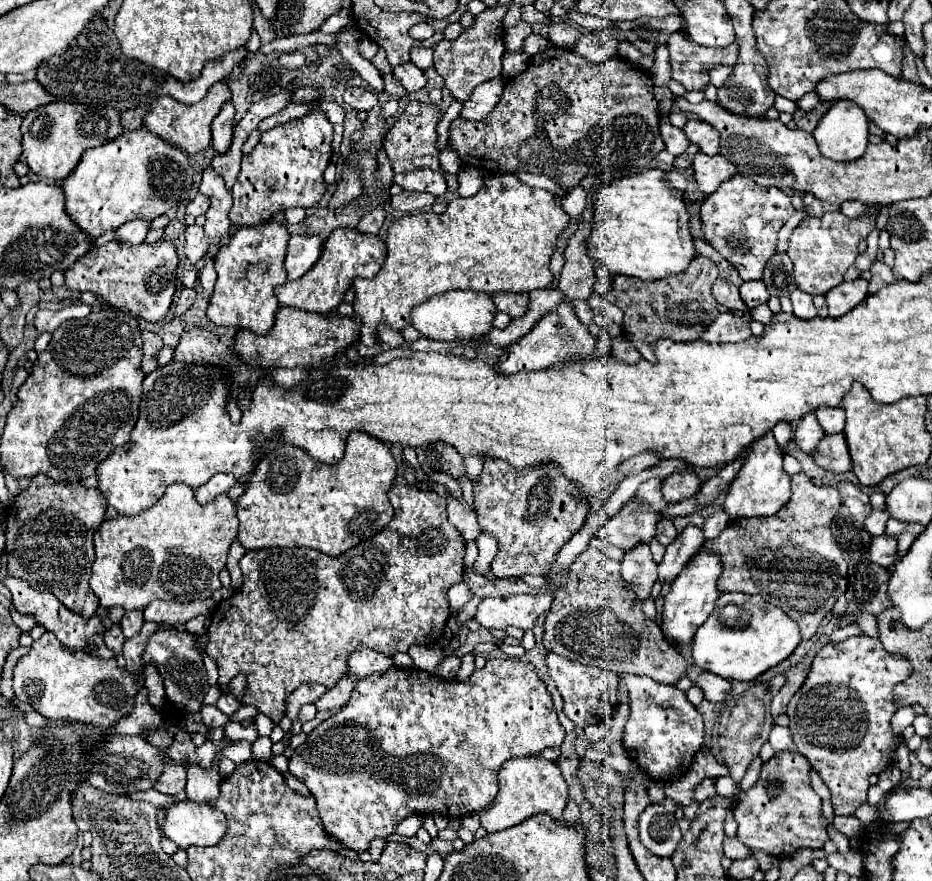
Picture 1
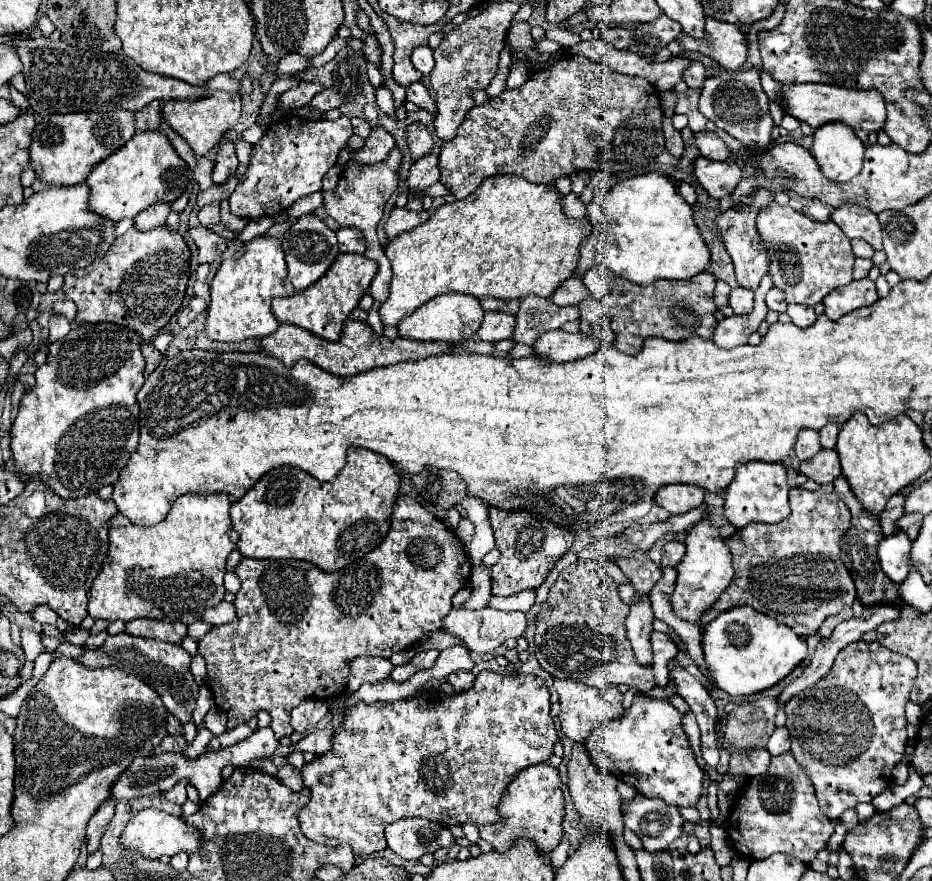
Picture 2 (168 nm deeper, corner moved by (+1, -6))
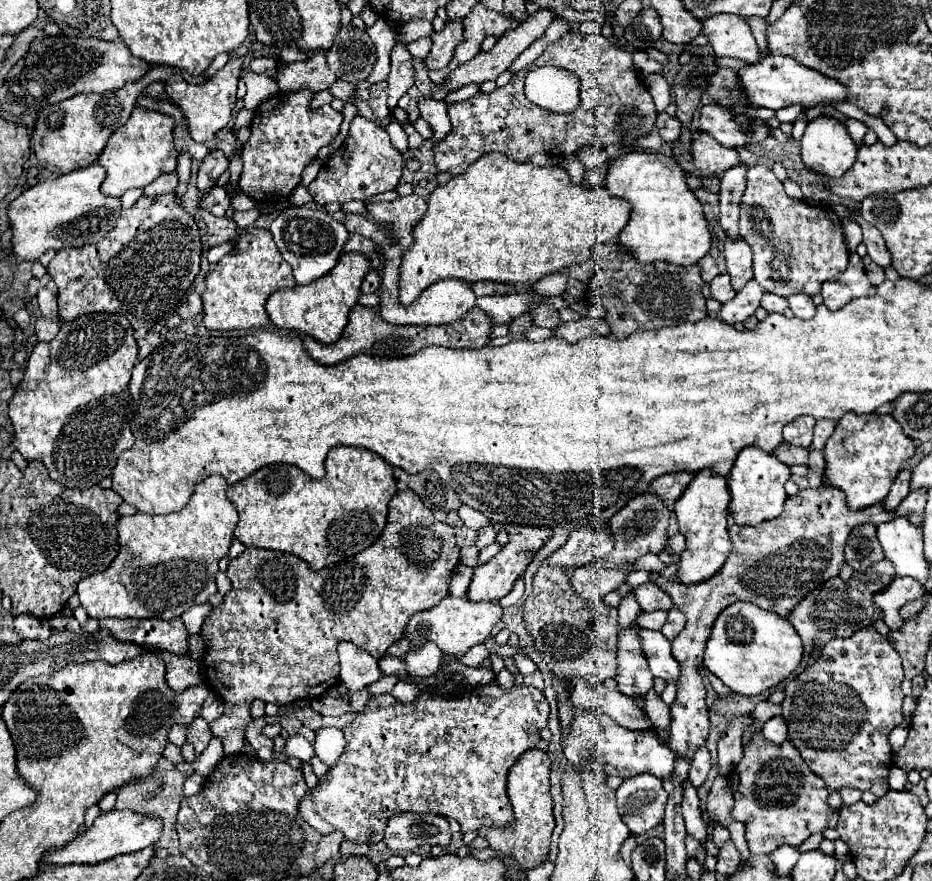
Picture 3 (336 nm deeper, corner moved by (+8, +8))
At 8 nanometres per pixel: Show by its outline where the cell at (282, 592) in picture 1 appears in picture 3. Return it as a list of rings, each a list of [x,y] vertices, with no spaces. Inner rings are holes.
[[[401,490],[393,496],[393,500],[389,502],[389,514],[387,514],[387,526],[385,530],[381,532],[379,540],[367,548],[365,552],[357,554],[355,558],[351,560],[345,560],[345,562],[339,562],[339,564],[333,564],[329,568],[323,568],[321,572],[313,572],[311,568],[307,568],[307,564],[293,556],[293,554],[285,554],[285,552],[275,552],[275,550],[261,550],[261,548],[245,548],[245,552],[231,560],[229,562],[229,580],[233,584],[231,592],[225,594],[221,606],[213,608],[209,612],[209,616],[205,618],[203,622],[203,628],[201,628],[201,636],[207,640],[209,644],[209,650],[205,654],[205,676],[207,676],[207,686],[211,688],[211,678],[213,678],[213,692],[219,694],[225,702],[225,712],[219,720],[215,720],[211,724],[211,730],[217,738],[221,738],[223,746],[225,746],[225,754],[233,756],[233,754],[239,754],[243,744],[245,744],[245,728],[251,724],[251,714],[249,714],[249,708],[251,708],[251,702],[253,700],[265,700],[265,702],[271,702],[271,704],[289,704],[297,698],[319,698],[323,696],[333,684],[339,682],[339,660],[337,660],[337,644],[339,642],[353,642],[357,648],[369,652],[373,658],[381,658],[385,654],[385,650],[399,642],[401,636],[403,636],[403,630],[409,622],[409,618],[415,614],[415,612],[423,612],[423,610],[429,610],[433,608],[437,602],[441,602],[447,594],[449,594],[449,580],[451,580],[451,574],[455,570],[459,562],[459,546],[455,542],[455,532],[451,526],[447,524],[441,524],[435,520],[433,512],[429,508],[425,508],[425,504],[419,500],[419,496],[413,492],[413,490]]]

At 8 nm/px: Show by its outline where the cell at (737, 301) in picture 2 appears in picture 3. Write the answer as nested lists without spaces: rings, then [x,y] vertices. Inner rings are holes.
[[[719,274],[719,276],[715,276],[715,278],[711,280],[709,288],[711,288],[711,298],[717,300],[717,302],[721,302],[721,304],[733,300],[733,296],[735,296],[735,292],[733,292],[733,288],[731,288],[731,282],[729,282],[729,274]]]

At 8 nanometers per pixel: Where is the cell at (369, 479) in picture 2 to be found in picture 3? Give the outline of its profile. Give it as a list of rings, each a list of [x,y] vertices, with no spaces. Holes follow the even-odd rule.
[[[339,446],[329,452],[327,474],[321,480],[309,478],[297,466],[273,464],[229,486],[227,498],[239,512],[235,538],[241,544],[289,552],[305,560],[311,570],[321,570],[363,552],[381,536],[387,504],[395,492],[389,462],[363,448]]]

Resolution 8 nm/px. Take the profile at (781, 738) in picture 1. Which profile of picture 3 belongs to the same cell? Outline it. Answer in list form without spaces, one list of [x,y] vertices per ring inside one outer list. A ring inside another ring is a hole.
[[[775,716],[775,718],[767,720],[763,724],[763,730],[761,732],[773,744],[783,744],[787,740],[787,724],[785,724],[785,720],[781,716]]]

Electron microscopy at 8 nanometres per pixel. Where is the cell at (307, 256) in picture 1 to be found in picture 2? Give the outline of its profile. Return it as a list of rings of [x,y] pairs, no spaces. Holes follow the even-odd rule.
[[[306,214],[296,224],[292,224],[292,228],[282,238],[282,248],[286,254],[288,278],[296,290],[306,290],[310,284],[314,284],[330,268],[340,252],[336,232],[326,226],[316,214]]]

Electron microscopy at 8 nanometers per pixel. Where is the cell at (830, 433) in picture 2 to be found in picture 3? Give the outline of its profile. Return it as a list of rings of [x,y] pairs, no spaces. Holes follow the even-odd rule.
[[[817,420],[817,426],[815,426],[815,438],[813,438],[811,448],[823,450],[823,446],[825,446],[825,442],[829,440],[829,436],[833,434],[833,430],[835,430],[835,422],[833,422],[833,420]]]

